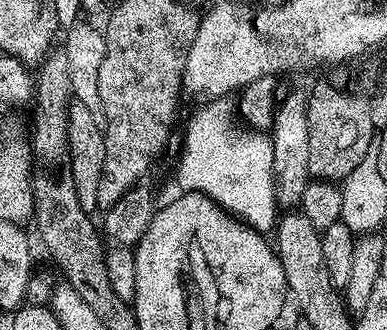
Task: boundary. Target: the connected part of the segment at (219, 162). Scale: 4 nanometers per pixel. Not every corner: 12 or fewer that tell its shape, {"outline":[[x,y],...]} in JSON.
{"outline":[[211,99],[187,125],[175,181],[267,235],[273,147]]}

